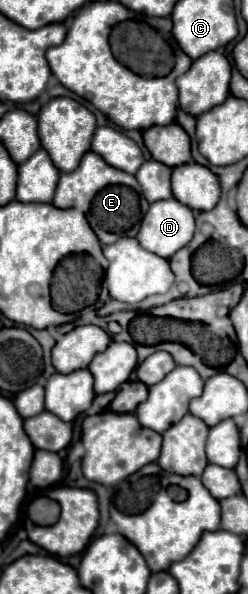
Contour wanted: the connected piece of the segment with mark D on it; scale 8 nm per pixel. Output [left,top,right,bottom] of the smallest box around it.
[136,198,194,260]

